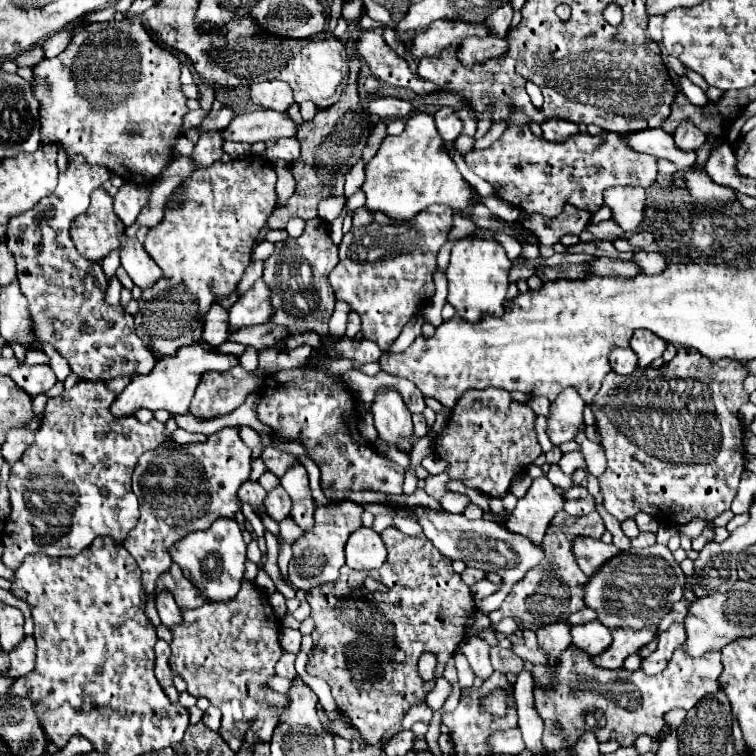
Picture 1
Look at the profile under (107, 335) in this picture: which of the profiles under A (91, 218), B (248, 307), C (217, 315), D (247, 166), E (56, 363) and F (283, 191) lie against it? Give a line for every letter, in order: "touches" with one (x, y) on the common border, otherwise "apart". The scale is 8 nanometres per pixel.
A: touches (73, 221)
B: apart
C: apart
D: touches (137, 334)
E: touches (59, 352)
F: apart

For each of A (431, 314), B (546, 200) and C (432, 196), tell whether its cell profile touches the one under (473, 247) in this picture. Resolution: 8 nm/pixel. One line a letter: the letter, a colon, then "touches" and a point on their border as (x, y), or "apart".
A: touches (446, 286)
B: apart
C: apart

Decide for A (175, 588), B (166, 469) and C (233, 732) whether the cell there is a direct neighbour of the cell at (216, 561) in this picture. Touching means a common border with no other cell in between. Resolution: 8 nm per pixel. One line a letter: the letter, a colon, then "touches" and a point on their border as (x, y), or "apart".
A: touches (190, 580)
B: touches (192, 533)
C: touches (230, 598)

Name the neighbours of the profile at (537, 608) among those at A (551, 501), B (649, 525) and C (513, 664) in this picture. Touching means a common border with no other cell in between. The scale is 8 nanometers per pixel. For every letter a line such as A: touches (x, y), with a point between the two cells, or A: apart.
A: touches (549, 525)
B: apart
C: apart

